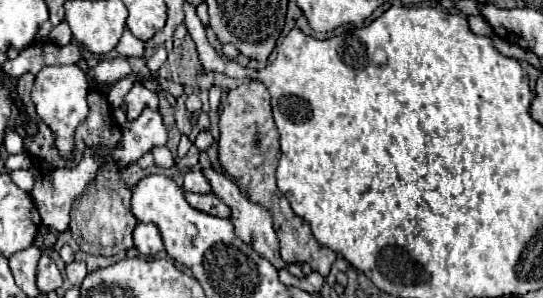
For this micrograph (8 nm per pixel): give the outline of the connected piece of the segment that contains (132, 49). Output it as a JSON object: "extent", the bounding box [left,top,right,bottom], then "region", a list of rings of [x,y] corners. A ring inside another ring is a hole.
{"extent":[116,29,144,57],"region":[[[124,29],[116,51],[120,53],[120,57],[144,57],[144,41],[140,41],[138,37],[134,37],[130,33],[130,29]]]}

